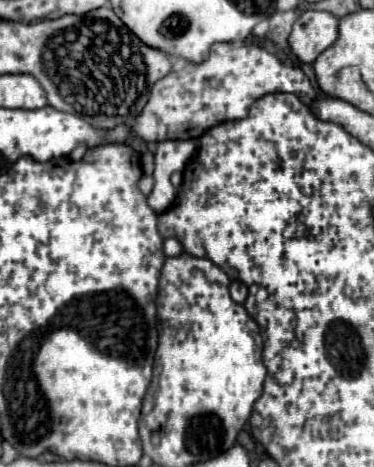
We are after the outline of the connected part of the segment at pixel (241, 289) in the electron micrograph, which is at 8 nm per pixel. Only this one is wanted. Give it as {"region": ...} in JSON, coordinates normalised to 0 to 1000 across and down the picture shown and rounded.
{"region":[[[620,600],[612,610],[612,625],[618,636],[634,645],[634,649],[652,649],[655,632],[663,632],[660,612],[634,600]]]}

